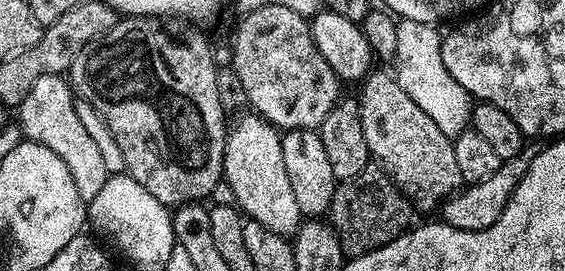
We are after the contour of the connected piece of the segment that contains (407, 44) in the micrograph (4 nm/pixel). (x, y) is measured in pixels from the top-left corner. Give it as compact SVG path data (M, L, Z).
M414 19L400 20L397 26L394 78L402 90L414 98L414 102L430 115L440 130L455 140L469 129L474 100L470 93L457 82L442 58L441 32L435 25L416 22Z

